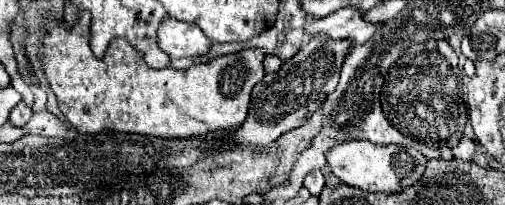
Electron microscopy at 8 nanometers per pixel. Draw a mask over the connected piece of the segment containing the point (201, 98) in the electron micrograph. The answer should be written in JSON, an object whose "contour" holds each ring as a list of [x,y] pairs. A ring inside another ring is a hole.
{"contour":[[[50,23],[48,27],[50,35],[40,49],[40,61],[58,97],[60,111],[80,133],[116,129],[122,133],[182,139],[216,129],[236,129],[248,117],[252,87],[266,75],[262,65],[266,53],[262,49],[222,55],[184,71],[172,67],[150,69],[126,41],[112,41],[104,61],[100,61],[92,57],[82,33],[68,33],[64,23]]]}

